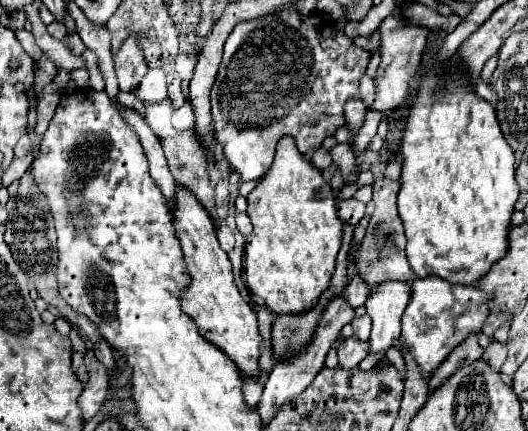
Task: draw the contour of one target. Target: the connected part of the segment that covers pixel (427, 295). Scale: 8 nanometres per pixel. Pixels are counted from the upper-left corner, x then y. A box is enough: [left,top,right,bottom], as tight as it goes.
[402,275,488,381]

